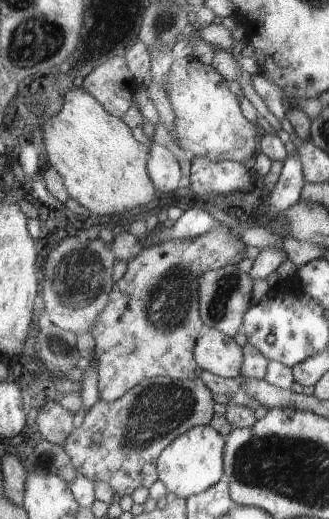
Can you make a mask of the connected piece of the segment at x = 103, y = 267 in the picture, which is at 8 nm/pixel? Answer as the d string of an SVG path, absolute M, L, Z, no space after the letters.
M68 236L49 252L45 259L42 294L44 310L53 325L76 335L91 332L99 314L107 308L114 288L111 278L116 259L113 243L107 244L101 238L84 241L77 236Z

